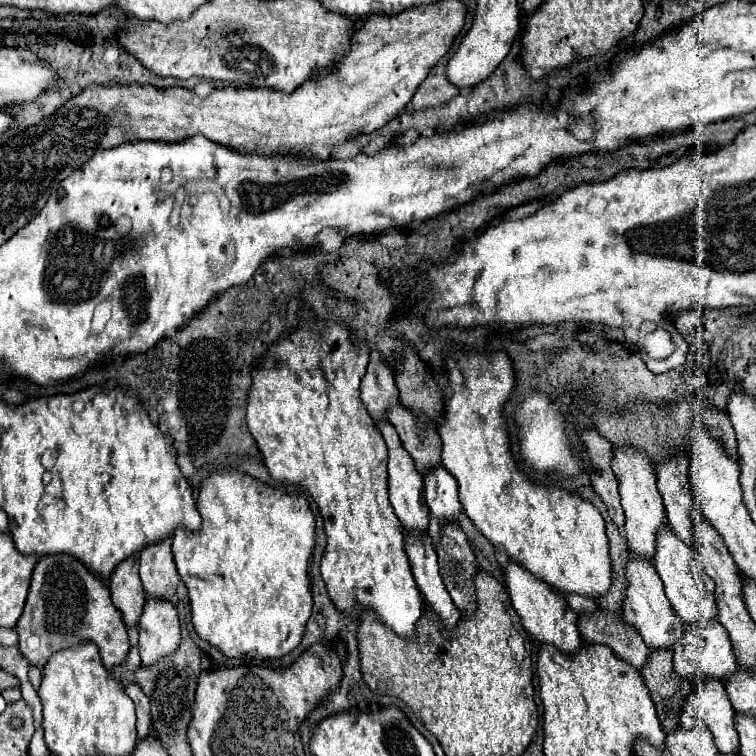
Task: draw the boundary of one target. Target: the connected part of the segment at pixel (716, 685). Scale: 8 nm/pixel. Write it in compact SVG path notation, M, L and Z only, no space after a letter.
M698 670L694 676L694 684L690 696L684 702L682 708L682 716L680 716L680 724L684 728L692 728L696 718L702 718L706 722L706 726L710 728L710 732L714 734L714 742L718 746L720 752L736 752L738 750L738 734L734 728L734 710L732 704L728 700L726 688L718 678L710 678L706 672Z

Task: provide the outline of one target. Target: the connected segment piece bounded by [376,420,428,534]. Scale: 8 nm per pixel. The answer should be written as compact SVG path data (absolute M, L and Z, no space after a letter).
M382 420L376 424L382 432L382 438L388 448L388 488L390 488L390 502L394 506L394 512L402 526L412 534L424 534L428 530L428 506L424 502L424 478L420 478L420 472L414 466L412 456L402 446L394 426L388 420Z

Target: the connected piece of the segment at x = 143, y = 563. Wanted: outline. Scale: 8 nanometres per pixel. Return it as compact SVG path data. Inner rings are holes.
M170 538L148 544L140 552L140 580L148 596L172 600L180 576L170 552Z

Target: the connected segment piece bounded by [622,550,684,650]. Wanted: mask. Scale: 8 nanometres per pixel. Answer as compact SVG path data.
M628 550L628 564L626 564L626 590L624 590L624 600L622 600L622 614L626 622L632 622L632 626L640 630L640 636L644 638L648 648L672 650L674 642L680 640L680 632L684 630L684 622L678 618L674 608L670 606L654 564L646 558L638 558L630 554L630 550Z

